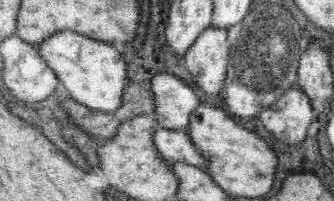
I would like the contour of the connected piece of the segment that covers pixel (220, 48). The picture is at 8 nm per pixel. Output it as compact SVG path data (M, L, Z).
M209 27L196 39L184 55L184 68L190 72L194 84L204 94L223 92L227 77L227 32Z

